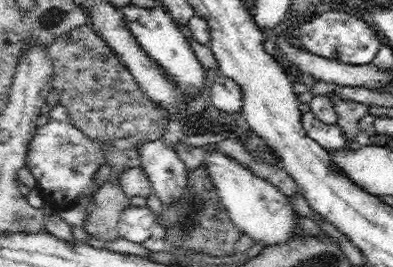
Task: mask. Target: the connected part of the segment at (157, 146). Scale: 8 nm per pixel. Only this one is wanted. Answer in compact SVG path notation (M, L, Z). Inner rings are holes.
M161 139L145 140L138 149L141 168L162 203L175 204L187 190L187 168L179 155Z

